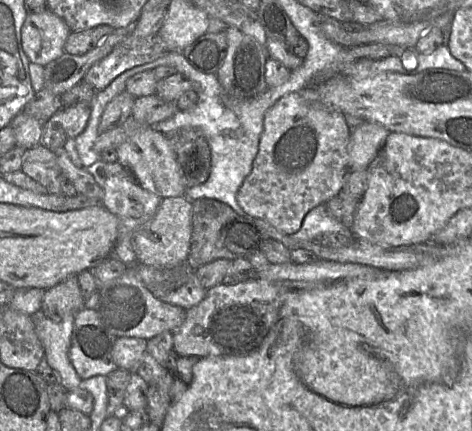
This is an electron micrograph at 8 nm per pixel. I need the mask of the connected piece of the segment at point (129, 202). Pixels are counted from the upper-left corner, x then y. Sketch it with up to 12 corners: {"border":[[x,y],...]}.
{"border":[[118,162],[85,169],[104,191],[101,205],[120,220],[112,255],[137,257],[133,233],[162,198],[141,188]]}

